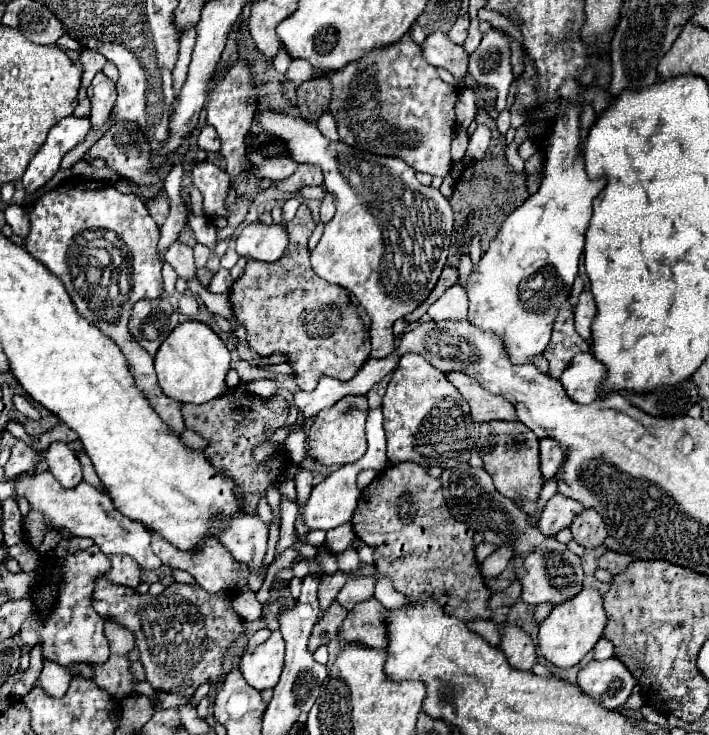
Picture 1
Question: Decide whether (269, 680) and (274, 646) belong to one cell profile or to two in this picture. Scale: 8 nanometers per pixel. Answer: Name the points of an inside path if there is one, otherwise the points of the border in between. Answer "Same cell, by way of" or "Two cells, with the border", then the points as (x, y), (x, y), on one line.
Same cell, by way of (275, 664)

